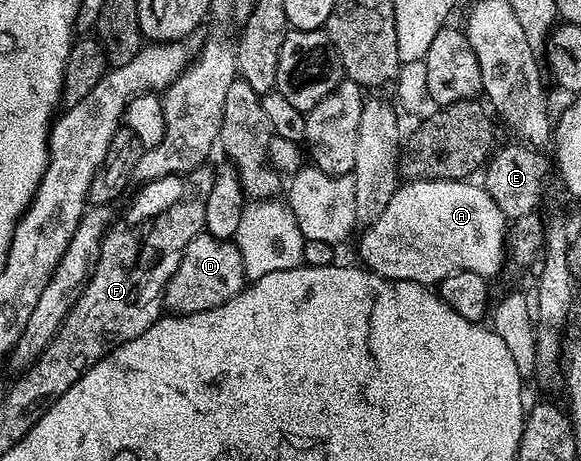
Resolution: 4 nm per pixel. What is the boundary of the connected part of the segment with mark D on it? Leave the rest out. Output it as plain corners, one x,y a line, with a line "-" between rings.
199,234
196,238
192,238
192,242
188,242
188,246
182,251
178,269
166,284
164,308
167,313
184,316
212,310
239,296
247,284
244,262
240,258
237,244

